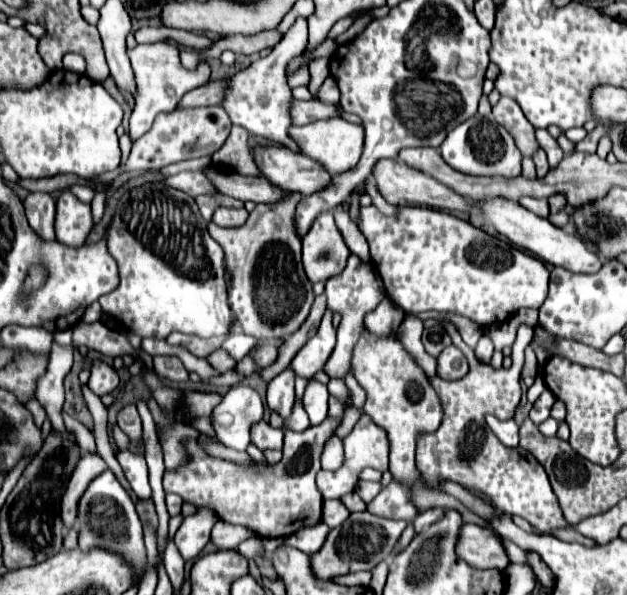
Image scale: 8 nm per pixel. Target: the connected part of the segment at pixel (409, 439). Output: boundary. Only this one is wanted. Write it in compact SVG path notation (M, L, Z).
M367 329L363 331L363 335L353 351L351 371L357 375L359 383L365 387L365 391L369 395L369 399L363 405L363 413L371 415L373 421L377 425L385 427L389 433L389 441L391 441L389 471L393 475L393 481L397 481L409 489L409 495L411 495L411 501L413 501L417 513L423 513L429 507L453 507L453 509L459 509L465 515L465 521L469 523L471 521L469 515L473 515L473 513L467 511L459 499L427 485L415 465L417 435L423 431L435 431L443 417L437 393L429 385L423 371L413 363L413 359L409 359L409 355L405 355L405 349L401 347L401 343L397 343L395 337L375 339L367 333Z

